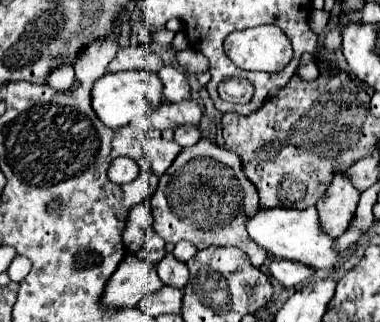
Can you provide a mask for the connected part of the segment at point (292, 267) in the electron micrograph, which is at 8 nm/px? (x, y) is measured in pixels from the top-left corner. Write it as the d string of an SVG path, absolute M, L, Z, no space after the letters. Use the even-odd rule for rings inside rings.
M275 260L275 262L271 262L269 272L271 272L271 276L275 276L281 284L285 284L287 288L291 288L291 286L299 286L299 284L303 284L305 280L313 278L317 270L313 270L313 268L305 266L305 264L297 264L297 262L293 262L293 260Z

